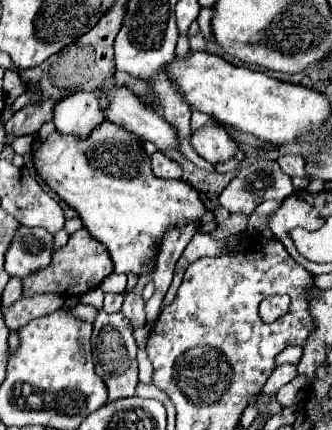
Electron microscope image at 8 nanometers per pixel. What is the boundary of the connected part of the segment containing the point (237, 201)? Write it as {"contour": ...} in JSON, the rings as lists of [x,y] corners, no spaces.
{"contour":[[[257,159],[255,163],[241,167],[235,179],[219,195],[219,203],[229,213],[251,213],[259,203],[267,199],[283,201],[295,189],[289,185],[289,175],[285,175],[277,161]]]}

